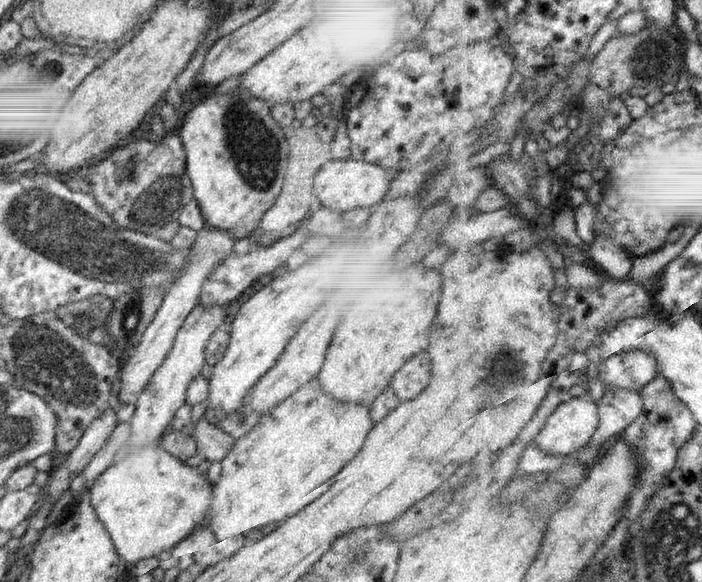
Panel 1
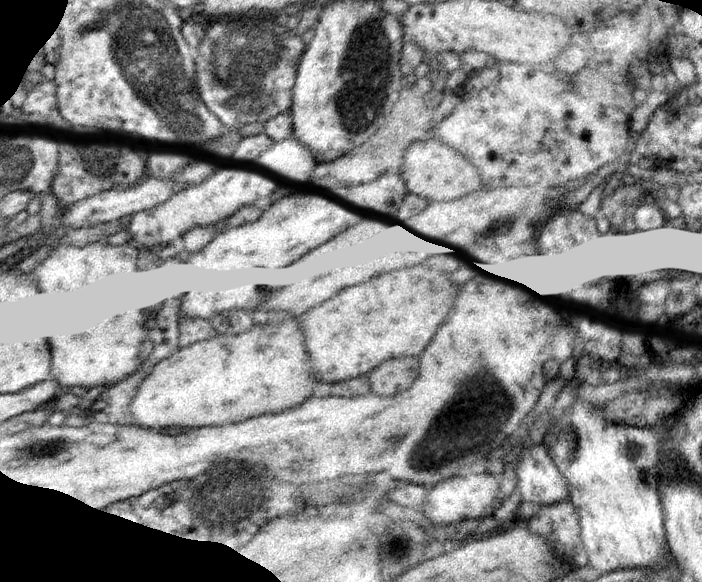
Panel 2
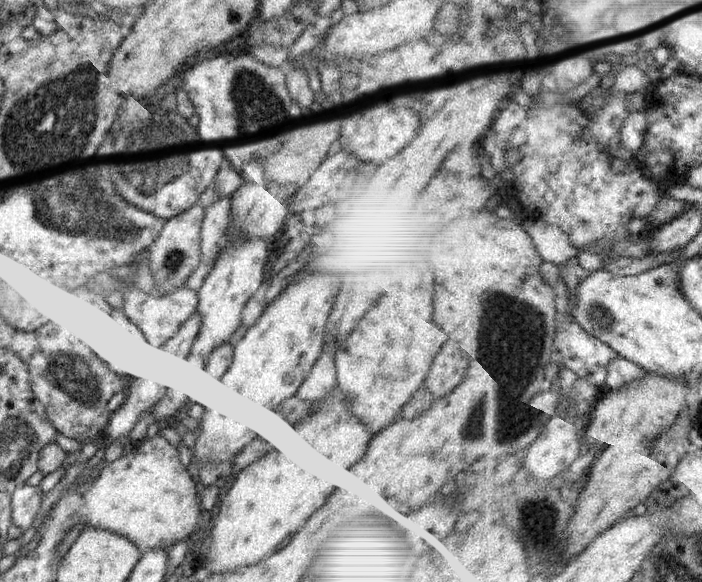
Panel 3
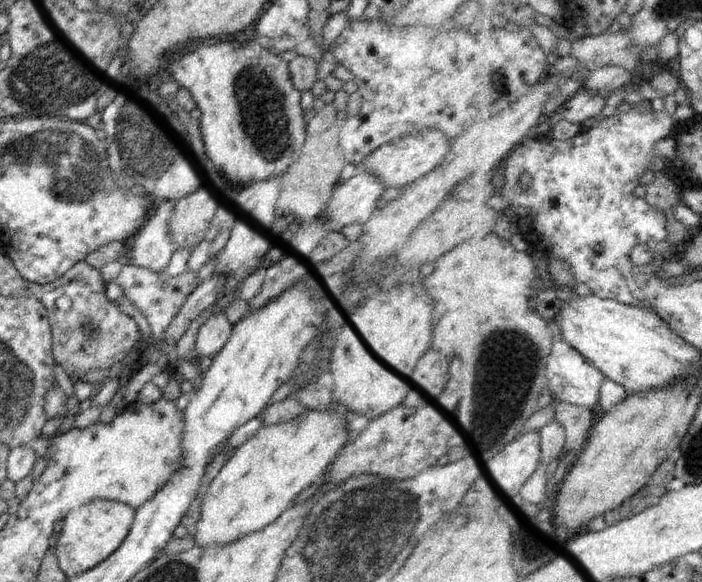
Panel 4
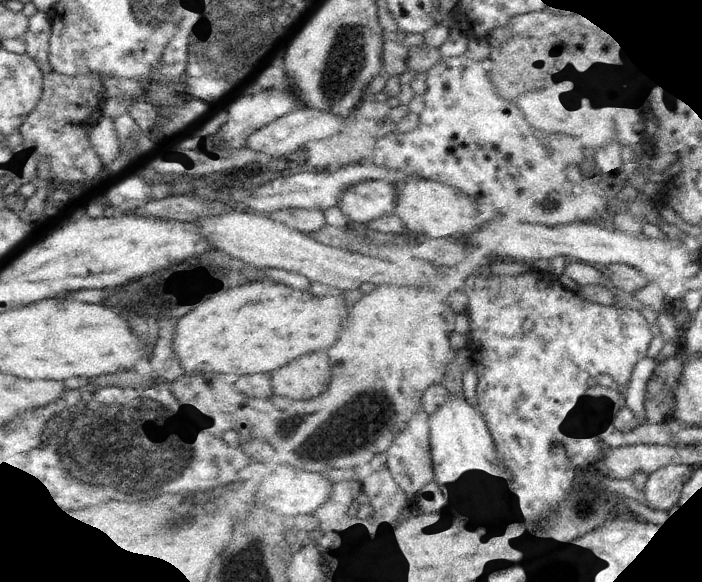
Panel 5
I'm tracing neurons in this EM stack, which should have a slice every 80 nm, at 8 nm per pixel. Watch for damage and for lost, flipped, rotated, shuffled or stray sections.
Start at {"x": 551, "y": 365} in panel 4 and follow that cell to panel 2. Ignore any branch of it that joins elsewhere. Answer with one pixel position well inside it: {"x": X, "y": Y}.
{"x": 539, "y": 482}

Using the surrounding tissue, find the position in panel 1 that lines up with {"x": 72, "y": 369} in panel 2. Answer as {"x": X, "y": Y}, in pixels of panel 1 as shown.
{"x": 137, "y": 540}

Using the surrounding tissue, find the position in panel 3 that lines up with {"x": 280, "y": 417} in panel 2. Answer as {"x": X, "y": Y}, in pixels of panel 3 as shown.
{"x": 366, "y": 465}

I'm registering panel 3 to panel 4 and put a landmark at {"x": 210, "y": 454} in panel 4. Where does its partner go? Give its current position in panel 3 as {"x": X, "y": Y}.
{"x": 207, "y": 494}

